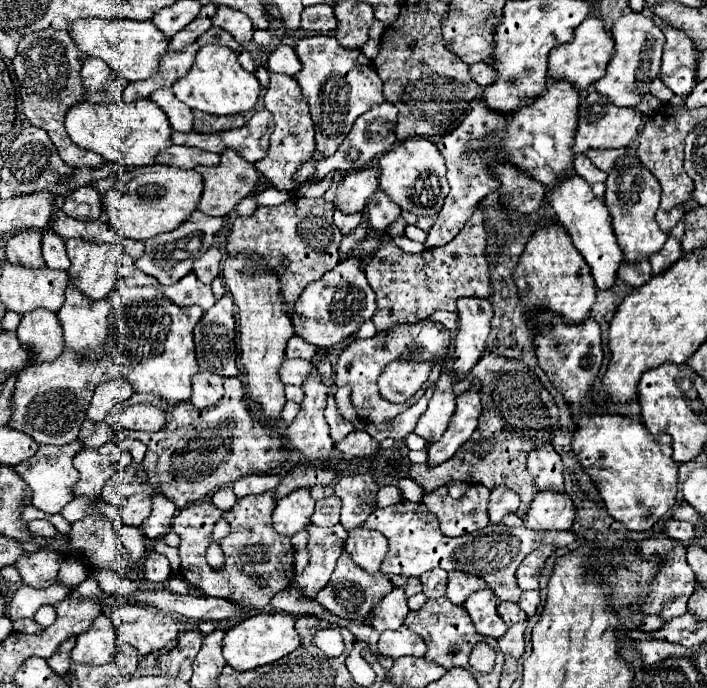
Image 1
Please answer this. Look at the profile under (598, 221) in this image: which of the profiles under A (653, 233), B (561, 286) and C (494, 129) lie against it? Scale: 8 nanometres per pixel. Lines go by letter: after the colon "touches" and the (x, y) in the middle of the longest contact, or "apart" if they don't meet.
A: touches (613, 230)
B: touches (579, 253)
C: touches (562, 179)

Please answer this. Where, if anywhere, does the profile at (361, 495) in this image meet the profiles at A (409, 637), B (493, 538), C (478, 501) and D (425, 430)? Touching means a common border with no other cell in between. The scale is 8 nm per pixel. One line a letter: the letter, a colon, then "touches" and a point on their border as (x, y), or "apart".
A: apart
B: touches (369, 516)
C: apart
D: apart

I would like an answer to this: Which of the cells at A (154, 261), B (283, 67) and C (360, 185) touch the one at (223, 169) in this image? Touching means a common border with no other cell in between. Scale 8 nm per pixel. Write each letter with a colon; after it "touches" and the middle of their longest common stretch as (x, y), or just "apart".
A: touches (210, 215)
B: apart
C: apart

